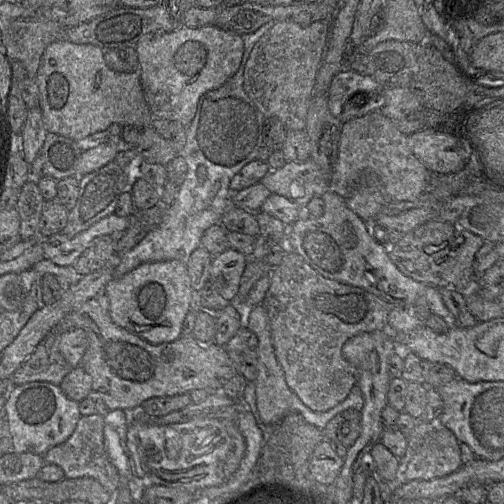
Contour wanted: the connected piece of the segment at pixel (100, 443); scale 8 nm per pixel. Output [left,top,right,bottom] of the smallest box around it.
[43,413,119,495]

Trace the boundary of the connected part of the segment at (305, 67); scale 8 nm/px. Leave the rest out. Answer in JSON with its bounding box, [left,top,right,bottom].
[243,21,329,130]

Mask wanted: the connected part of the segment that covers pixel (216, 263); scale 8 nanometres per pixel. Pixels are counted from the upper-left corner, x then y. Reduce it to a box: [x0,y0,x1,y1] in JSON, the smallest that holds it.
[210,249,247,301]

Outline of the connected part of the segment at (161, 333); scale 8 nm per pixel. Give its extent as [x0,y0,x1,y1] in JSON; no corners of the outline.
[103,260,195,345]

